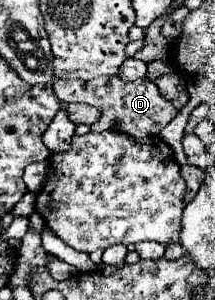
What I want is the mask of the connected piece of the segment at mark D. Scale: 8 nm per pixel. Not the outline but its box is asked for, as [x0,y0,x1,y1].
[54,76,180,136]

